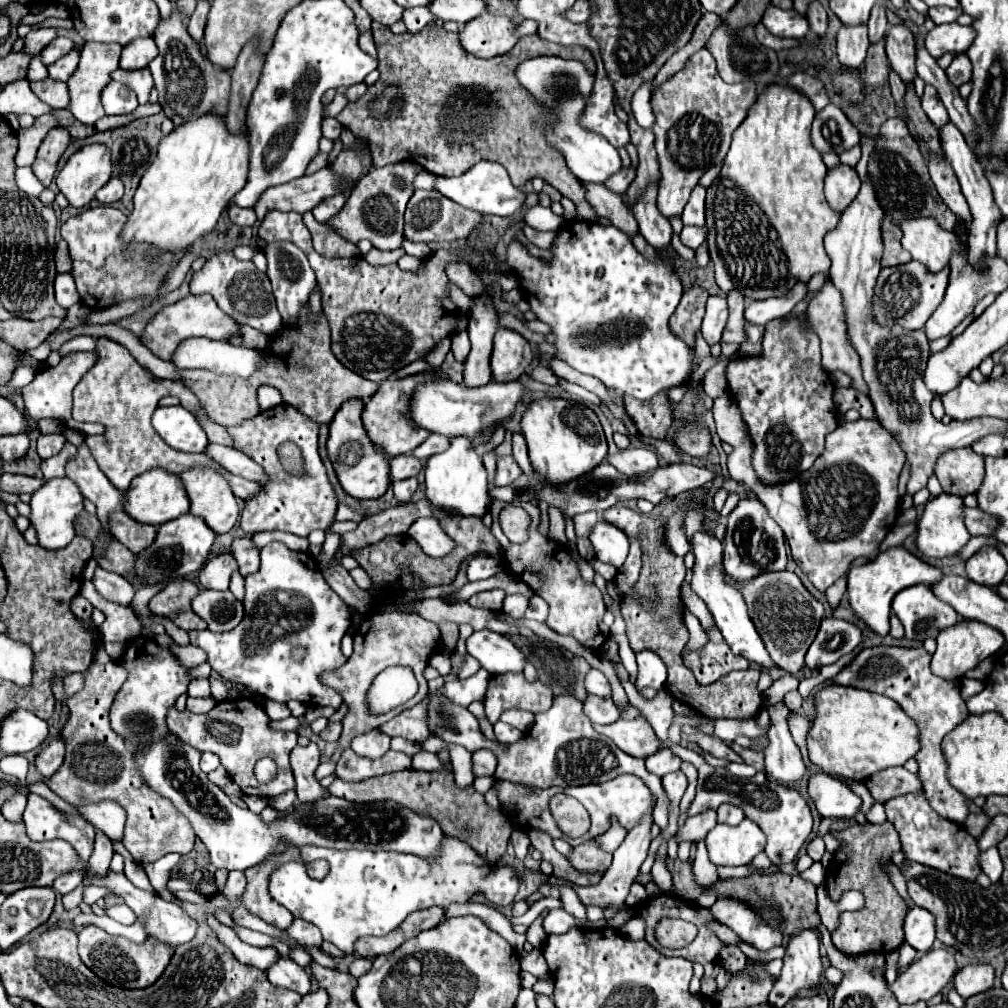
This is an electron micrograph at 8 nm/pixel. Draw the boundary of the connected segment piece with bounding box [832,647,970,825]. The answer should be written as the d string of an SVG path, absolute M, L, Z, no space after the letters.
M868 647L860 651L854 661L846 665L832 681L838 685L882 693L894 699L916 721L922 741L922 747L916 753L918 777L924 785L926 797L938 815L962 825L970 815L970 799L962 797L962 793L958 793L958 789L946 781L946 759L942 755L940 743L944 735L950 733L970 713L960 695L960 681L942 681L942 677L934 675L930 669L930 657L932 655L926 653L924 647Z

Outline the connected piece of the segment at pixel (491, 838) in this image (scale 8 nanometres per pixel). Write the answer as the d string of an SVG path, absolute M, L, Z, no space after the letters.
M398 771L388 773L382 777L370 777L366 781L342 781L340 777L334 779L334 783L328 787L330 795L342 797L354 803L376 803L376 801L396 801L398 805L406 809L414 809L414 813L422 813L426 817L432 817L440 827L442 833L448 837L456 837L464 843L468 843L474 851L478 851L488 863L498 863L508 847L508 839L512 833L512 825L506 819L504 813L492 811L484 797L474 791L474 787L458 789L454 783L452 773L426 773L426 771Z

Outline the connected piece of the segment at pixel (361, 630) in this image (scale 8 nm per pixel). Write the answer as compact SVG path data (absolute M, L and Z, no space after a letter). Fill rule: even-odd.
M384 611L378 617L368 617L366 623L362 623L358 627L358 631L354 633L354 653L350 655L350 659L340 669L322 675L322 683L326 683L328 687L334 687L342 695L344 703L350 705L350 713L342 721L344 731L342 731L340 743L342 743L344 749L350 747L352 737L356 737L358 733L366 733L374 727L380 727L382 723L390 721L396 713L400 713L404 707L412 707L428 695L428 685L426 685L426 679L422 677L422 671L428 665L430 655L438 649L440 649L440 631L438 631L436 623L424 621L418 615L404 615L404 613L398 613L398 611ZM390 665L410 667L414 671L416 679L418 679L420 689L408 703L404 703L404 705L400 705L400 707L396 707L396 709L392 709L384 715L372 715L370 707L368 707L368 689L370 689L374 677Z

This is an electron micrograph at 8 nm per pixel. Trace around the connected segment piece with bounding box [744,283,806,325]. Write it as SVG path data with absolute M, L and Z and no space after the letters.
M796 283L794 289L788 293L788 297L774 297L774 299L766 299L766 301L750 301L746 305L744 317L752 325L768 325L774 319L782 319L784 315L788 315L794 309L794 305L804 297L806 297L806 285Z

